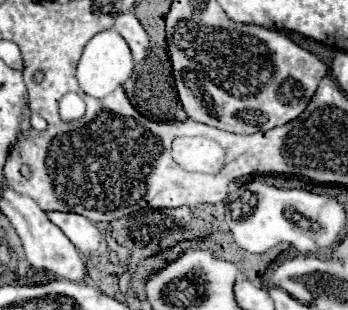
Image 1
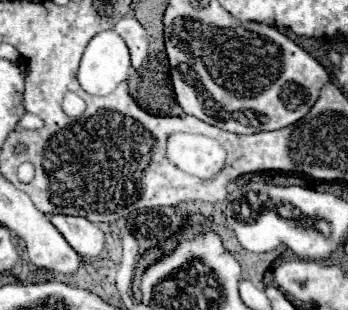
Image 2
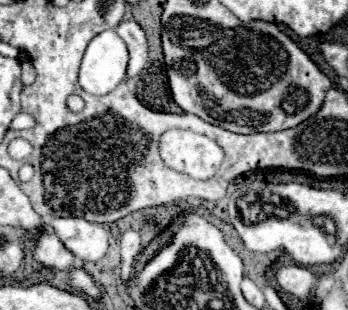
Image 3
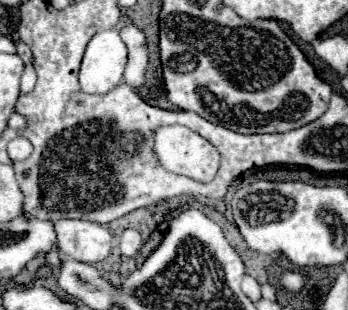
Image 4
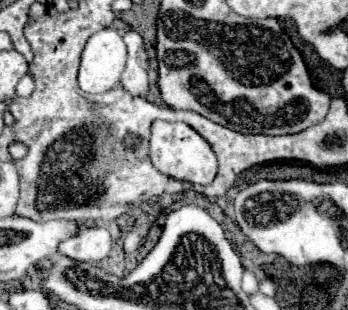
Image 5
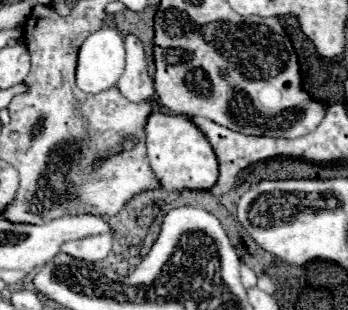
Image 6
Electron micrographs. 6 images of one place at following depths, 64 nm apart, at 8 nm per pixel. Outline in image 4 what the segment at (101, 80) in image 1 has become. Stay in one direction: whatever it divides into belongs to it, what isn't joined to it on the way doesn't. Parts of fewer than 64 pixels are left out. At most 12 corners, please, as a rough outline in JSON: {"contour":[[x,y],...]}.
{"contour":[[118,30],[92,36],[80,66],[80,88],[106,94],[126,68]]}

